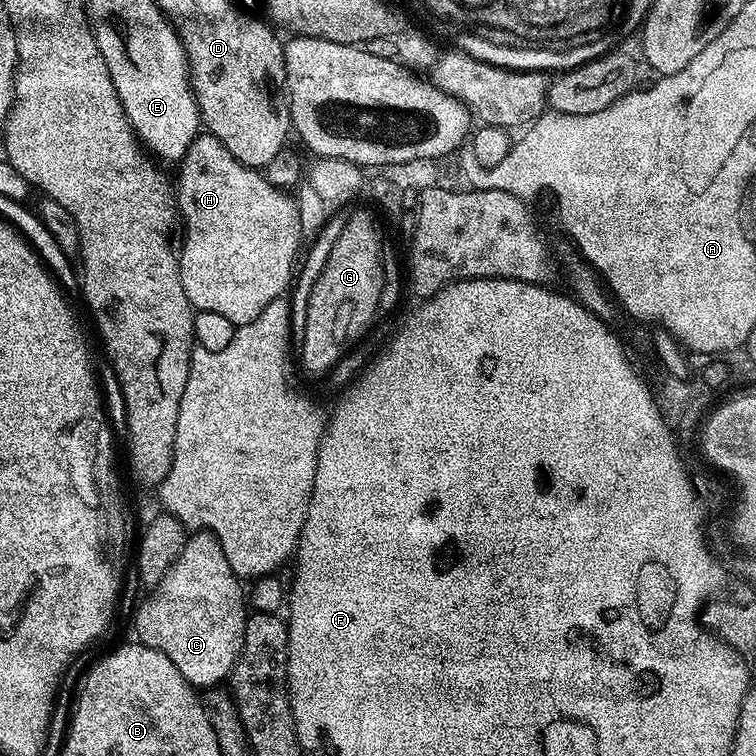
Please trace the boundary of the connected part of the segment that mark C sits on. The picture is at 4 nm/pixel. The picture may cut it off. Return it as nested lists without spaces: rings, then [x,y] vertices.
[[[207,530],[193,531],[185,539],[182,554],[178,554],[170,570],[166,570],[164,577],[149,591],[152,593],[137,606],[135,639],[166,654],[166,658],[178,666],[178,674],[192,683],[193,688],[207,690],[223,685],[232,675],[242,646],[244,623],[250,615],[246,607],[246,588],[240,584],[243,584],[241,577],[230,570],[230,562],[226,562],[226,554],[215,534]]]

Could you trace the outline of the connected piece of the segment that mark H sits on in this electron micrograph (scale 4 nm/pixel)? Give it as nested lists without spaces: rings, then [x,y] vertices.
[[[198,134],[194,138],[194,142],[190,142],[186,154],[178,161],[178,168],[180,168],[180,177],[175,177],[174,188],[182,224],[184,220],[184,245],[178,248],[182,290],[186,290],[186,298],[192,303],[192,307],[196,312],[222,314],[222,318],[230,318],[230,322],[237,326],[254,322],[254,318],[258,318],[258,314],[262,314],[262,310],[266,310],[266,306],[270,306],[270,302],[281,299],[289,291],[290,285],[293,283],[294,269],[298,264],[296,251],[300,248],[300,235],[302,235],[299,203],[293,197],[291,200],[288,197],[291,195],[285,189],[275,188],[264,177],[263,171],[238,162],[238,158],[234,158],[234,154],[230,154],[230,150],[226,150],[226,146],[222,146],[222,142],[218,142],[218,138],[207,134]]]

